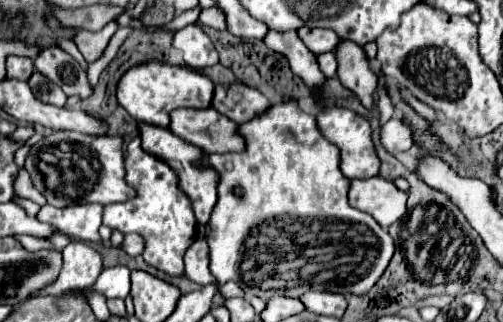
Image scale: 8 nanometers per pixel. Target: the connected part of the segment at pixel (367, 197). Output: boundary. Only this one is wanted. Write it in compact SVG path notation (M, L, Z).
M378 175L368 179L352 179L348 199L356 209L370 213L384 229L406 215L408 195L392 181Z

